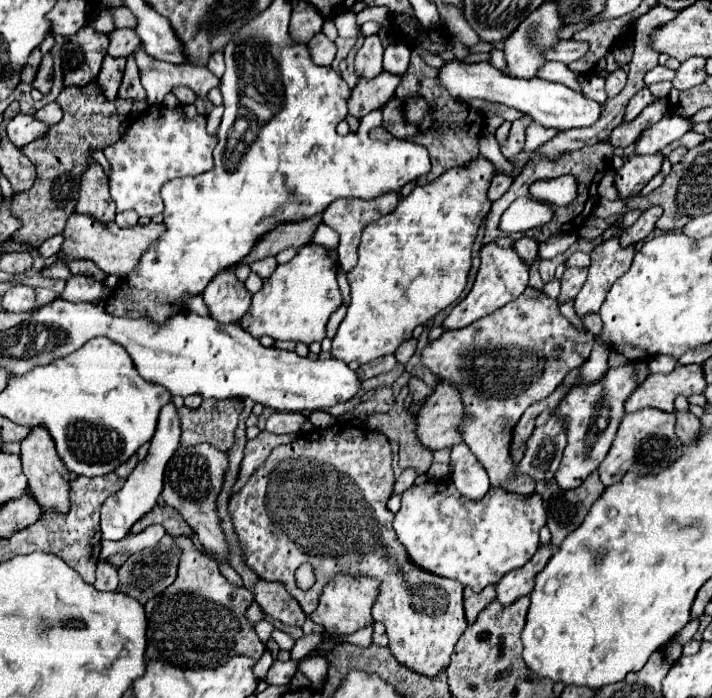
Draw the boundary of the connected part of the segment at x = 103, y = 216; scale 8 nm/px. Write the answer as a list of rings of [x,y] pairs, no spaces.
[[[92,160],[92,164],[88,164],[88,170],[84,172],[84,176],[80,180],[76,212],[88,214],[104,224],[114,220],[116,206],[108,194],[108,178],[96,160]]]

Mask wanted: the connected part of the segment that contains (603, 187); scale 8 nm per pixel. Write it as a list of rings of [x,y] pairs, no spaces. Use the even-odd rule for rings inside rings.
[[[608,171],[602,178],[602,180],[598,183],[598,194],[602,198],[606,198],[609,200],[617,200],[618,192],[614,187],[614,172]]]

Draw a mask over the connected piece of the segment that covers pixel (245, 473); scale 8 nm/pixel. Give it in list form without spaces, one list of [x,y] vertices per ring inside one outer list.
[[[262,430],[254,440],[248,440],[248,444],[246,444],[246,448],[244,448],[244,458],[242,458],[242,462],[240,462],[238,480],[236,480],[236,484],[232,486],[230,492],[232,492],[232,494],[238,492],[238,490],[246,484],[246,480],[250,478],[250,474],[256,470],[256,466],[260,466],[276,446],[286,444],[286,442],[292,442],[292,440],[296,440],[298,436],[300,436],[298,432],[296,432],[296,434],[280,434],[280,436],[278,436],[278,434],[272,434],[272,432]]]

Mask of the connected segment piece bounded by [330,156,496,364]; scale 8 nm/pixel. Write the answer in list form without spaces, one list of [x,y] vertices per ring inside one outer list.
[[[484,156],[464,168],[448,170],[440,180],[416,186],[394,212],[364,228],[358,264],[348,272],[352,302],[332,340],[334,358],[362,364],[394,354],[402,342],[412,338],[416,326],[460,296],[472,264],[472,244],[492,206],[486,192],[494,170]]]

